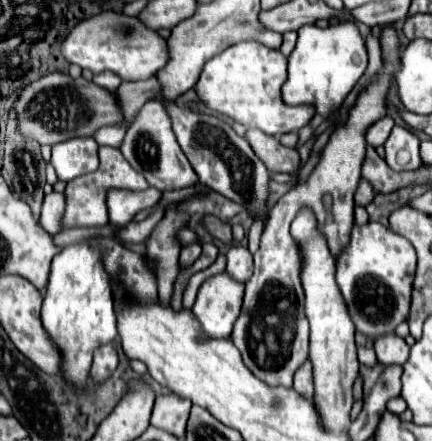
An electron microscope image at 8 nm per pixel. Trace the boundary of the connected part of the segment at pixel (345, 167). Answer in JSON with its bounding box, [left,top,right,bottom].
[230,24,398,386]

